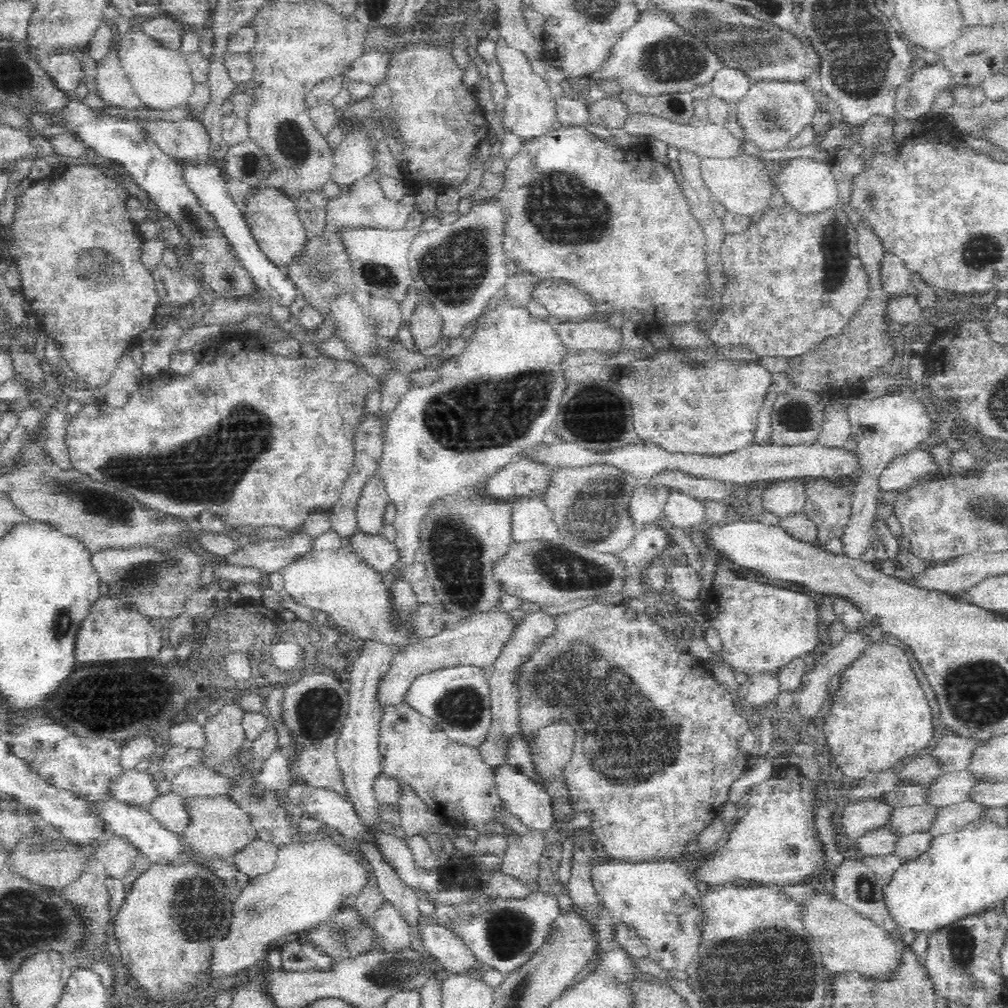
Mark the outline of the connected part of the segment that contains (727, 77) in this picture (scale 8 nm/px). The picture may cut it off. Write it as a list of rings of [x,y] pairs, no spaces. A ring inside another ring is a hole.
[[[725,67],[716,72],[710,84],[713,95],[733,105],[746,96],[750,88],[750,79],[741,71]]]

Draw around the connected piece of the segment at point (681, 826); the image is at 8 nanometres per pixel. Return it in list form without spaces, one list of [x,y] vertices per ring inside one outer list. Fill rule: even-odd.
[[[588,604],[584,608],[576,608],[568,614],[558,614],[554,617],[553,633],[544,637],[540,646],[530,654],[528,662],[520,666],[518,681],[521,684],[521,700],[519,704],[520,727],[522,735],[528,732],[538,732],[543,726],[558,719],[566,719],[576,727],[575,746],[572,756],[562,770],[562,783],[566,793],[567,804],[572,812],[592,812],[589,825],[595,840],[601,842],[608,857],[618,862],[647,863],[656,861],[683,862],[686,857],[688,842],[697,840],[705,830],[707,824],[718,815],[724,802],[730,800],[729,792],[732,782],[749,770],[750,753],[738,749],[738,740],[749,729],[744,716],[738,715],[734,708],[735,700],[728,688],[718,680],[708,668],[702,666],[702,671],[696,674],[692,670],[698,658],[684,652],[674,644],[670,644],[664,633],[666,629],[655,620],[647,617],[636,604],[620,604],[608,606],[606,604]]]

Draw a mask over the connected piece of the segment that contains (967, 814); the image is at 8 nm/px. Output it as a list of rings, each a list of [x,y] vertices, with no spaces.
[[[971,800],[940,807],[931,820],[928,835],[932,837],[942,836],[945,833],[954,833],[970,824],[973,820],[986,815],[988,809],[978,806]]]

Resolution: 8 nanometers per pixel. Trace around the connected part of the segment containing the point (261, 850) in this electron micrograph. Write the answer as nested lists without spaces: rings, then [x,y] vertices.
[[[260,838],[252,844],[248,844],[244,850],[234,854],[234,863],[240,871],[250,875],[250,878],[262,876],[272,872],[276,864],[278,848],[268,844]]]

